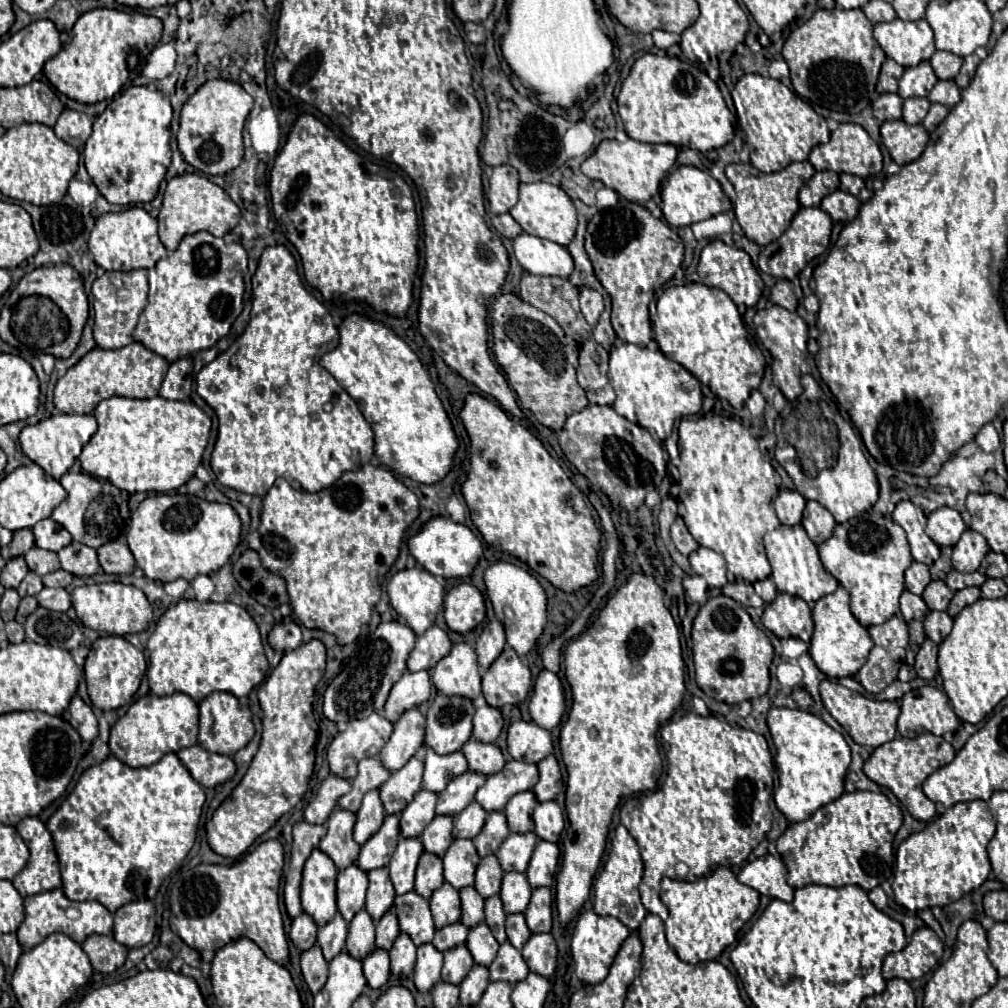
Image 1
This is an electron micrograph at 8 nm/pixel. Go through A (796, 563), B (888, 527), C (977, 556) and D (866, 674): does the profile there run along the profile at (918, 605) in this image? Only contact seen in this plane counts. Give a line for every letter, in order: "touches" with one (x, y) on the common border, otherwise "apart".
A: apart
B: touches (899, 600)
C: apart
D: touches (903, 618)

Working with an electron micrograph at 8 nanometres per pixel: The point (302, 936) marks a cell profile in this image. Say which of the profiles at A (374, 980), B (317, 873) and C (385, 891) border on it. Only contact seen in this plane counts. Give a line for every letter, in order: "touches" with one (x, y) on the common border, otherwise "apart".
A: apart
B: touches (311, 918)
C: apart

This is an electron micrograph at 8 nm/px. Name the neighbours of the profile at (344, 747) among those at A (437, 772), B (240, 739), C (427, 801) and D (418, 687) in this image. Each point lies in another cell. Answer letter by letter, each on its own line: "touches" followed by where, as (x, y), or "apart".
A: apart
B: apart
C: apart
D: touches (386, 718)

